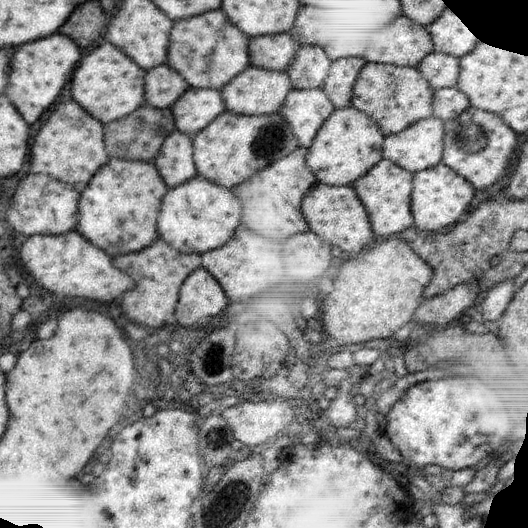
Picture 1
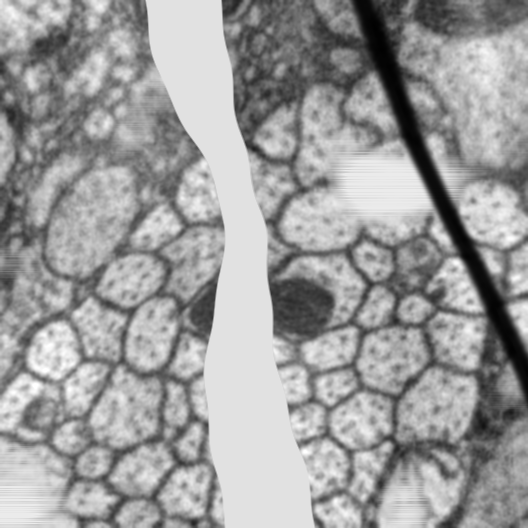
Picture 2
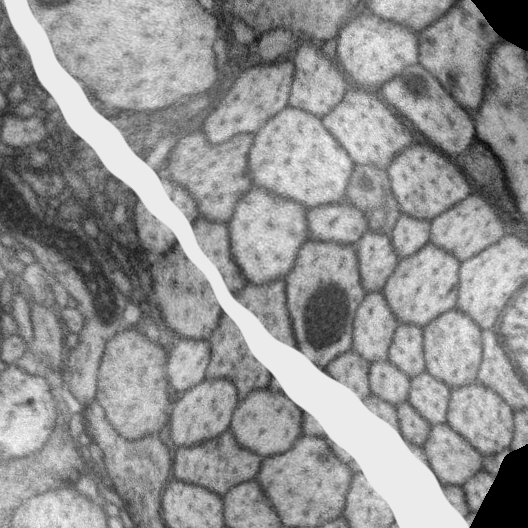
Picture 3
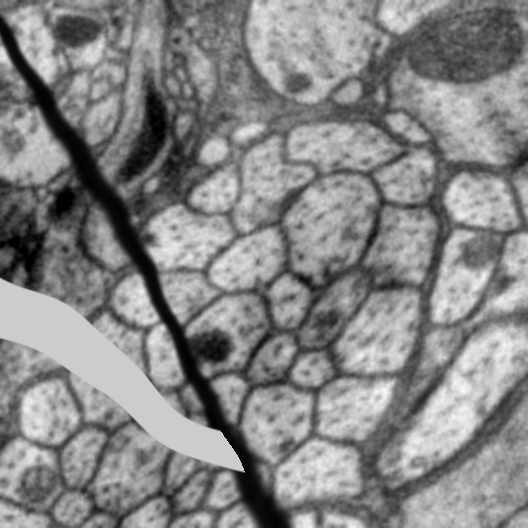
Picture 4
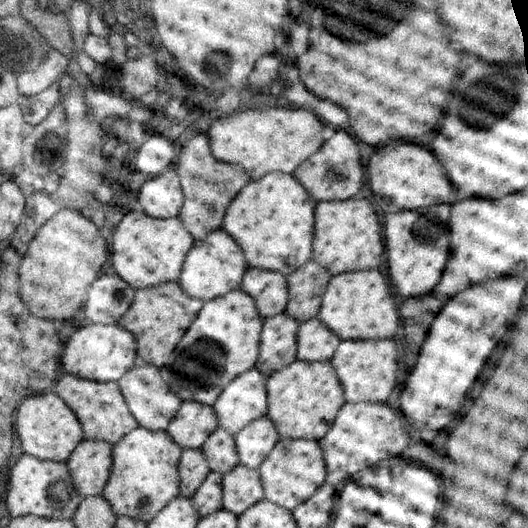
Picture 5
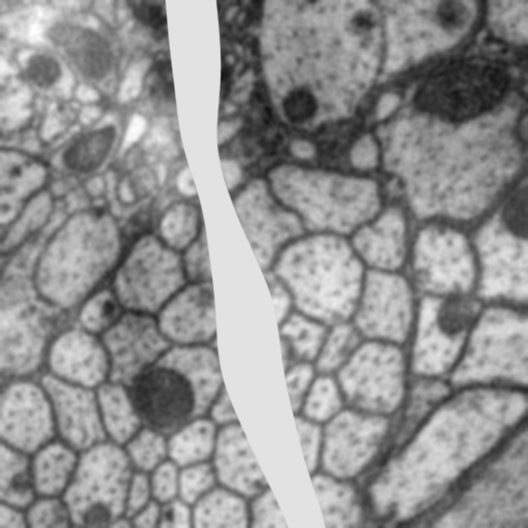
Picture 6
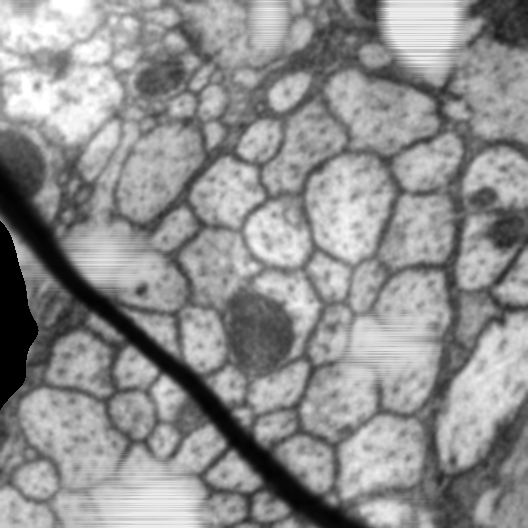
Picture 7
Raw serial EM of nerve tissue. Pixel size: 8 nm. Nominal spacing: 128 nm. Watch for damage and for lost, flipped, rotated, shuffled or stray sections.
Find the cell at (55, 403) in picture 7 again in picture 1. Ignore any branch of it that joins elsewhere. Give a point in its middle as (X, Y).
(514, 78)

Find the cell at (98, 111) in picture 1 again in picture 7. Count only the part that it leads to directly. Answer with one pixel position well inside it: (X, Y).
(417, 304)

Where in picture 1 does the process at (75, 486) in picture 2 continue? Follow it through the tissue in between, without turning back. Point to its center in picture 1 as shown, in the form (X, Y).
(454, 33)

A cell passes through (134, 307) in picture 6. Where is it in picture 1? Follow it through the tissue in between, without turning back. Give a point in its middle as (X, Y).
(248, 262)

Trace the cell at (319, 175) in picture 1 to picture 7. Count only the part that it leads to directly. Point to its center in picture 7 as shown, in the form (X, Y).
(207, 347)

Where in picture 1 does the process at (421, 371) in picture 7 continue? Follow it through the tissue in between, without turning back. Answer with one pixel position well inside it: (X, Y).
(140, 29)

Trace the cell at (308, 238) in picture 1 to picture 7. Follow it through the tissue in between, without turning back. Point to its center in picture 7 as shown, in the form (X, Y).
(179, 226)

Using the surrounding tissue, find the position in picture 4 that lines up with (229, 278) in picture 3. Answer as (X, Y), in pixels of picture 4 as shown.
(205, 256)

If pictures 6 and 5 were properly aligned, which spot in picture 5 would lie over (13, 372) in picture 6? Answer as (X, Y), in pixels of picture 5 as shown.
(28, 390)

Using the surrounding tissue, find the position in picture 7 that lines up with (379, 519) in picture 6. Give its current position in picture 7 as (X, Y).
(443, 459)

